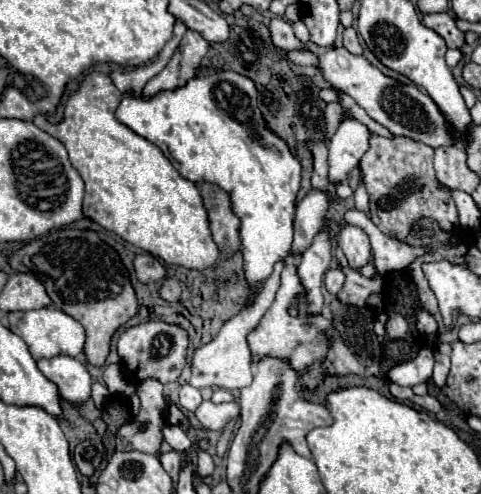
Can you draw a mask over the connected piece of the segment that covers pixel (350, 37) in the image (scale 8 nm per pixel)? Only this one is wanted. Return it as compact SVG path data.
M346 27L344 29L344 47L350 51L350 53L362 53L362 47L358 43L358 33L354 27Z

